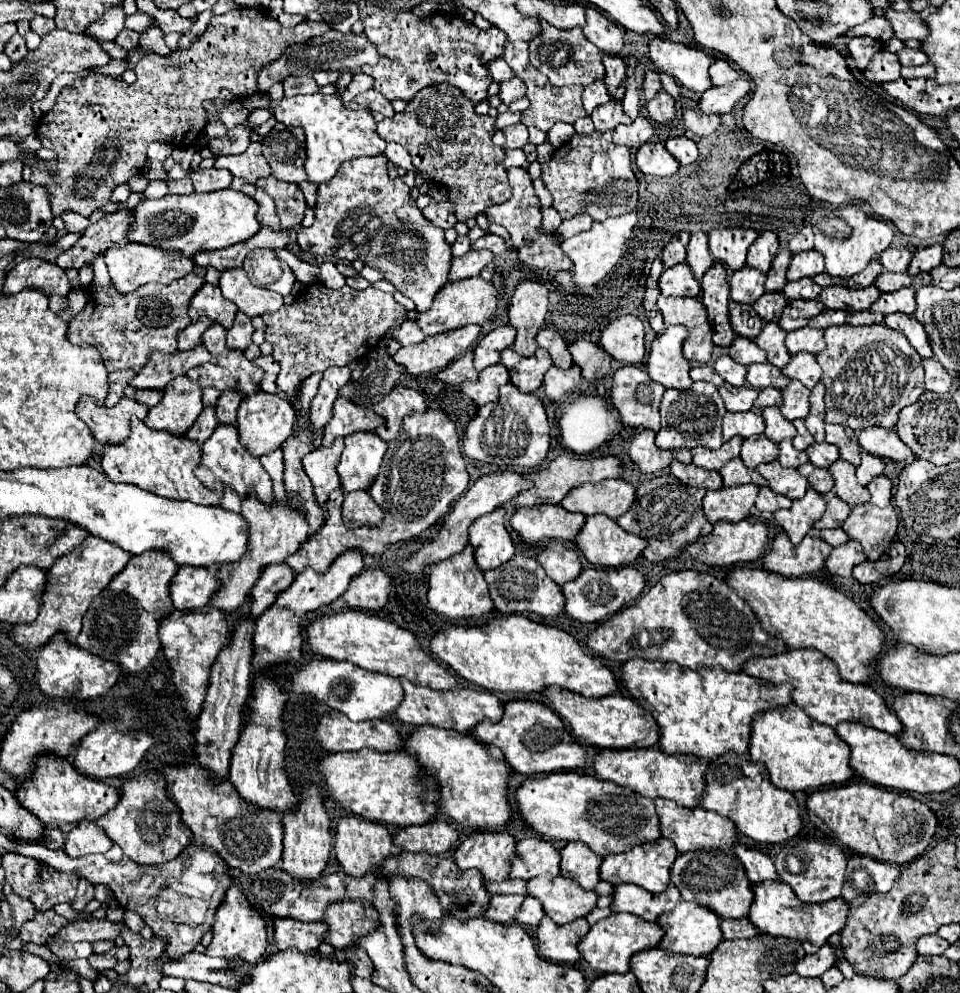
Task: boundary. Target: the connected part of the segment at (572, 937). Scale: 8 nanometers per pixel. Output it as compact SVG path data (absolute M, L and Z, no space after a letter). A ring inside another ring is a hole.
M545 916L537 926L539 952L543 958L551 962L563 962L563 964L577 962L581 958L577 946L587 932L589 932L589 924L583 918L559 926Z

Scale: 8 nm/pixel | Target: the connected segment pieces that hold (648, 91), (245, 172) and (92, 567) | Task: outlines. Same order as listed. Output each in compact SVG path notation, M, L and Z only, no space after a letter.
M647 72L645 80L643 80L643 96L645 100L655 98L655 94L661 90L661 80L659 80L659 72Z
M251 142L249 148L239 156L219 156L215 160L215 168L225 168L233 176L243 178L245 182L257 182L263 176L271 174L265 156L261 154L261 144Z
M87 536L83 540L83 546L71 550L71 554L63 554L63 558L57 558L55 566L47 570L47 590L43 592L37 620L31 624L13 626L13 630L9 630L11 640L19 644L25 654L31 654L33 650L45 646L55 634L63 634L69 642L75 642L91 598L95 598L129 560L131 554L127 554L123 548L101 538Z

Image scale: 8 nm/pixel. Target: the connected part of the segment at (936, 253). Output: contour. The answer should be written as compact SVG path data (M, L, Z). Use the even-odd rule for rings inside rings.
M941 244L927 246L927 248L923 248L923 250L913 254L907 272L909 272L909 276L917 276L921 272L929 272L935 266L939 266L941 260L943 260L943 246Z

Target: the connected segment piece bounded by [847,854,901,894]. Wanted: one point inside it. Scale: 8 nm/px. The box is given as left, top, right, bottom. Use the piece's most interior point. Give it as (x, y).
(883, 875)

